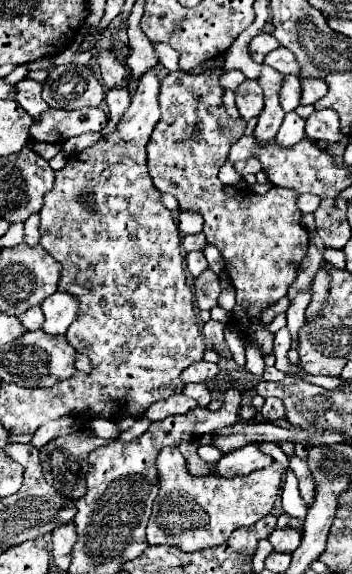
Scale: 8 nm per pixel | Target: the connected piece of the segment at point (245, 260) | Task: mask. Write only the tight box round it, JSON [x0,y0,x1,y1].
[147,73,309,353]

